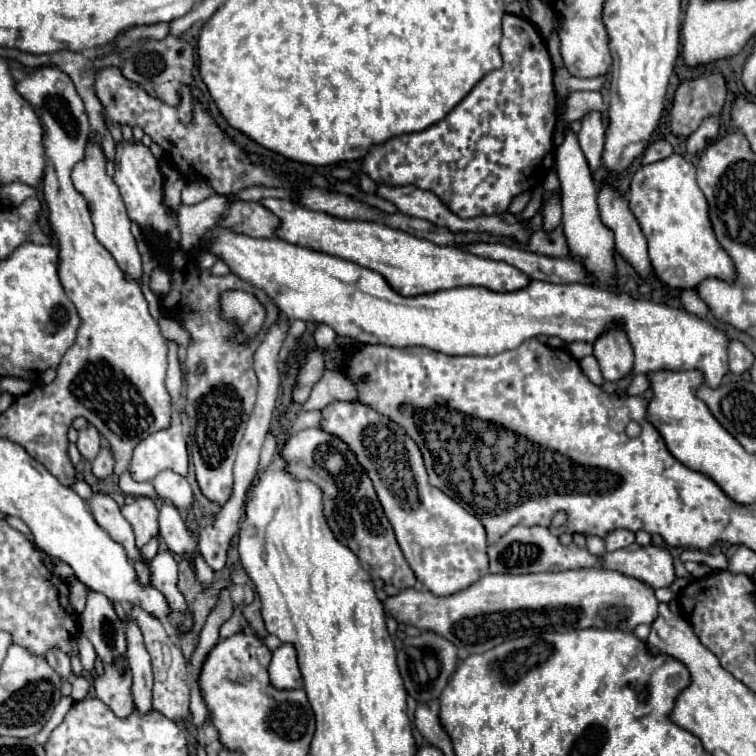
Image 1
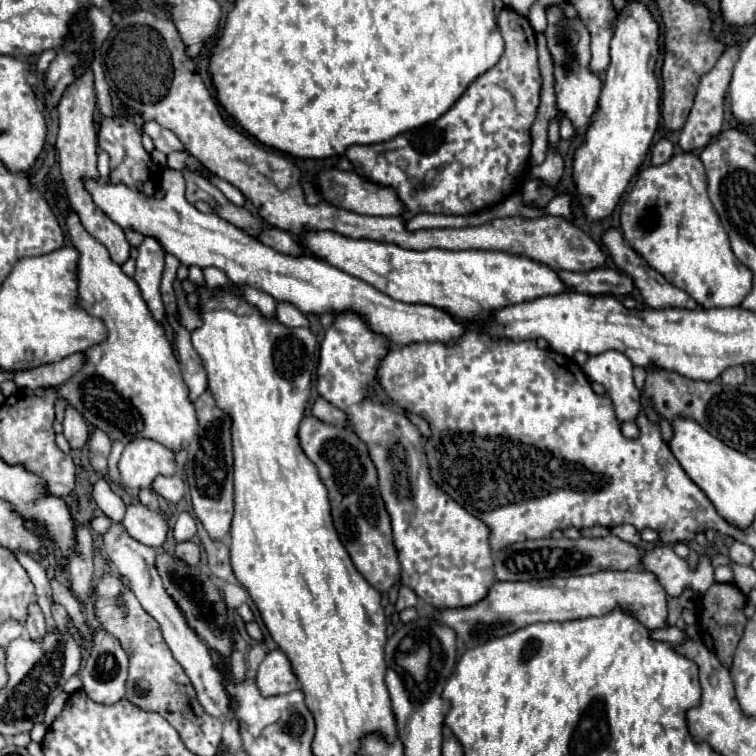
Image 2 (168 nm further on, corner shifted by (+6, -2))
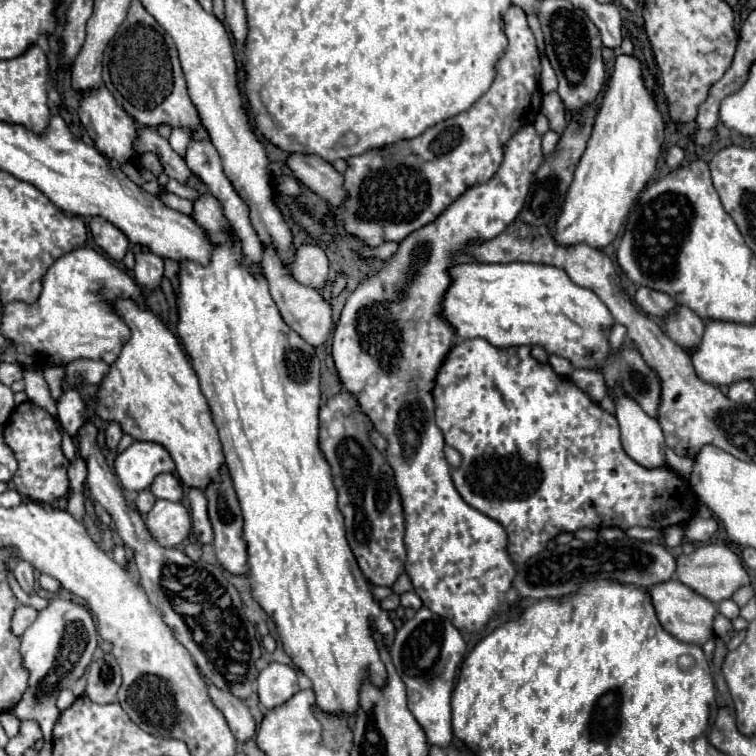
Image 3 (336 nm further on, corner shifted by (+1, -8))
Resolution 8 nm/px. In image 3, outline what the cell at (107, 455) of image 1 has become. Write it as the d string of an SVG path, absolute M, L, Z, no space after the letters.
M114 421L108 423L108 427L106 427L106 445L108 445L110 449L116 449L120 437L122 437L122 427L120 427L120 423L114 423Z

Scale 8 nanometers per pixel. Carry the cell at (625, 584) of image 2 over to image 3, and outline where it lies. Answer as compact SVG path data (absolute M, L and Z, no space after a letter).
M666 581L666 585L650 587L650 595L660 623L670 635L678 637L684 643L696 643L696 645L704 645L708 639L714 637L712 625L714 625L714 617L718 615L718 607L706 597L692 591L688 585L680 581Z

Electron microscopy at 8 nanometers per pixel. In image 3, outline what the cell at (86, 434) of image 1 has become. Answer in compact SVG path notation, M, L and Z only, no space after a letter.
M68 387L58 397L56 405L58 405L58 417L64 425L64 429L74 437L74 433L78 433L78 429L82 427L82 421L84 421L84 401L82 401L80 393L76 389Z

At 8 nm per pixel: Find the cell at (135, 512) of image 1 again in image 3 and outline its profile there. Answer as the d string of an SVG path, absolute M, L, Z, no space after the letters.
M158 499L152 507L152 511L146 515L146 525L150 533L158 539L160 545L176 547L180 545L192 529L190 513L182 503L172 503Z

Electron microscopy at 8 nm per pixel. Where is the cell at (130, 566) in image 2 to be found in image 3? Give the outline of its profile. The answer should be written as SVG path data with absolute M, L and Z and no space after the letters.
M210 685L210 697L218 705L218 709L222 709L230 731L240 743L246 743L256 735L256 721L244 701L230 697L230 693L222 693L222 689L214 689L214 685Z

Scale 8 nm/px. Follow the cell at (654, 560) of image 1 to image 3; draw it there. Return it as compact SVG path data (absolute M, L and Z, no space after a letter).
M718 543L702 545L692 555L680 555L676 579L682 581L684 585L688 585L690 589L694 589L696 593L704 595L706 599L714 601L714 603L720 603L722 599L730 599L736 589L752 583L752 579L746 571L744 563L740 561L740 557L730 547L718 545Z

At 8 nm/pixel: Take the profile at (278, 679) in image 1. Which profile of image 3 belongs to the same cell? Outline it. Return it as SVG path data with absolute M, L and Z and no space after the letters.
M270 663L260 675L258 675L258 697L264 709L274 709L284 705L292 695L300 691L298 687L298 673L290 665L282 663Z

